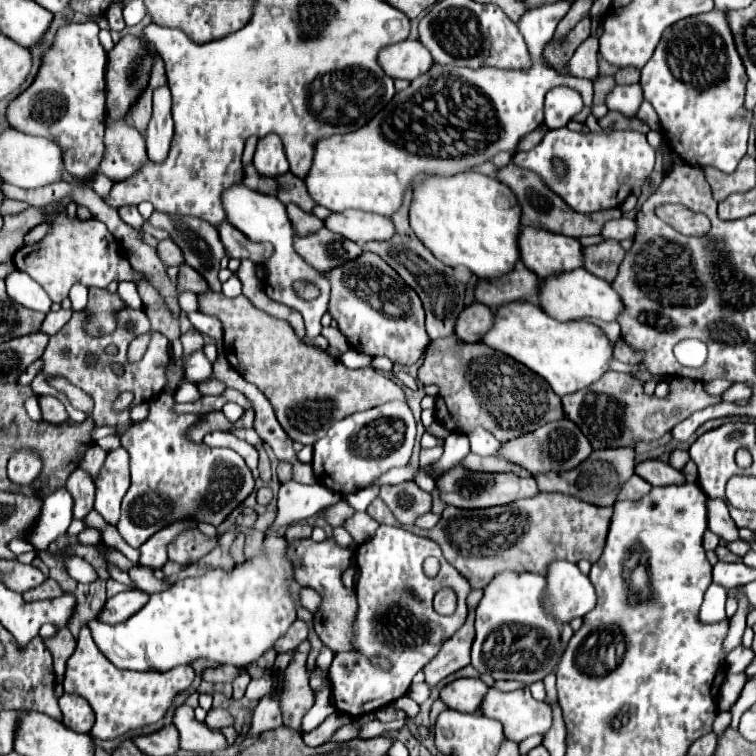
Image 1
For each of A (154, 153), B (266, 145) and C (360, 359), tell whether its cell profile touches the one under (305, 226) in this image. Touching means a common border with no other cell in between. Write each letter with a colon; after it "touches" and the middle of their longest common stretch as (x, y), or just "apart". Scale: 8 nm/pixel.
A: apart
B: apart
C: apart

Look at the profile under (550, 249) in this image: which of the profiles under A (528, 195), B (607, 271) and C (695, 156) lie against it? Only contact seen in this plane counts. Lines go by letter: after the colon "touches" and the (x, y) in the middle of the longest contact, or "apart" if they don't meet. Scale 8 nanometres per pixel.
A: touches (549, 231)
B: touches (581, 256)
C: apart

